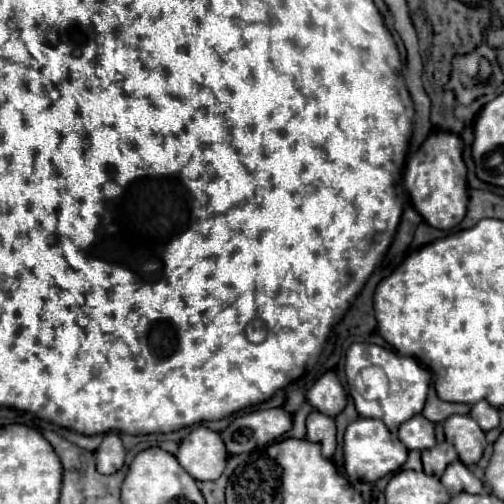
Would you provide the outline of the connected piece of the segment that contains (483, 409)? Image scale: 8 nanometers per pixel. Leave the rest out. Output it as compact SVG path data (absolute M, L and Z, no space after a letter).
M480 401L472 407L470 417L474 417L474 421L478 421L482 431L490 431L494 427L498 427L498 409L488 405L486 401Z

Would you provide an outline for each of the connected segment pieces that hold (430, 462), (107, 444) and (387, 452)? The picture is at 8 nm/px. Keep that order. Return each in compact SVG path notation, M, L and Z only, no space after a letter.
M438 443L432 449L424 449L422 451L422 463L424 463L424 471L428 475L436 475L440 477L444 473L444 469L458 459L456 449L450 443Z
M118 433L104 435L102 445L96 449L96 469L104 475L116 473L126 459L126 449Z
M362 417L348 425L344 435L343 454L348 477L370 483L382 479L392 471L398 471L408 459L408 449L398 441L398 437L392 437L392 433L386 429L382 421L362 419Z

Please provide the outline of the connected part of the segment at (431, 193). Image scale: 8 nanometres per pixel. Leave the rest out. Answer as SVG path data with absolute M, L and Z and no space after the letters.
M434 133L409 159L408 171L404 174L404 187L412 197L414 209L424 221L436 229L454 229L466 215L468 185L466 165L462 161L462 141L452 133Z

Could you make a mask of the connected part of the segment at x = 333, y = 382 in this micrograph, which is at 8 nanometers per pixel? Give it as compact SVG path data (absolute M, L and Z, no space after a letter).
M334 371L324 373L310 387L310 391L306 393L306 399L316 411L320 411L328 417L336 417L346 407L346 393Z

